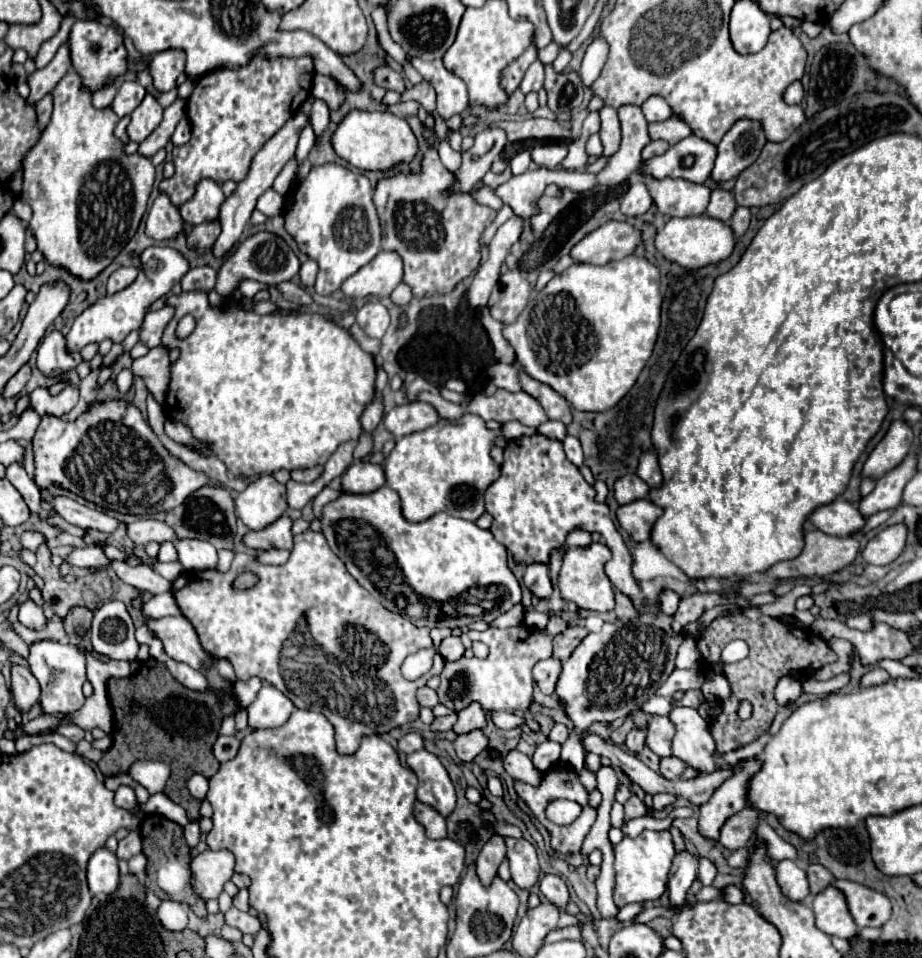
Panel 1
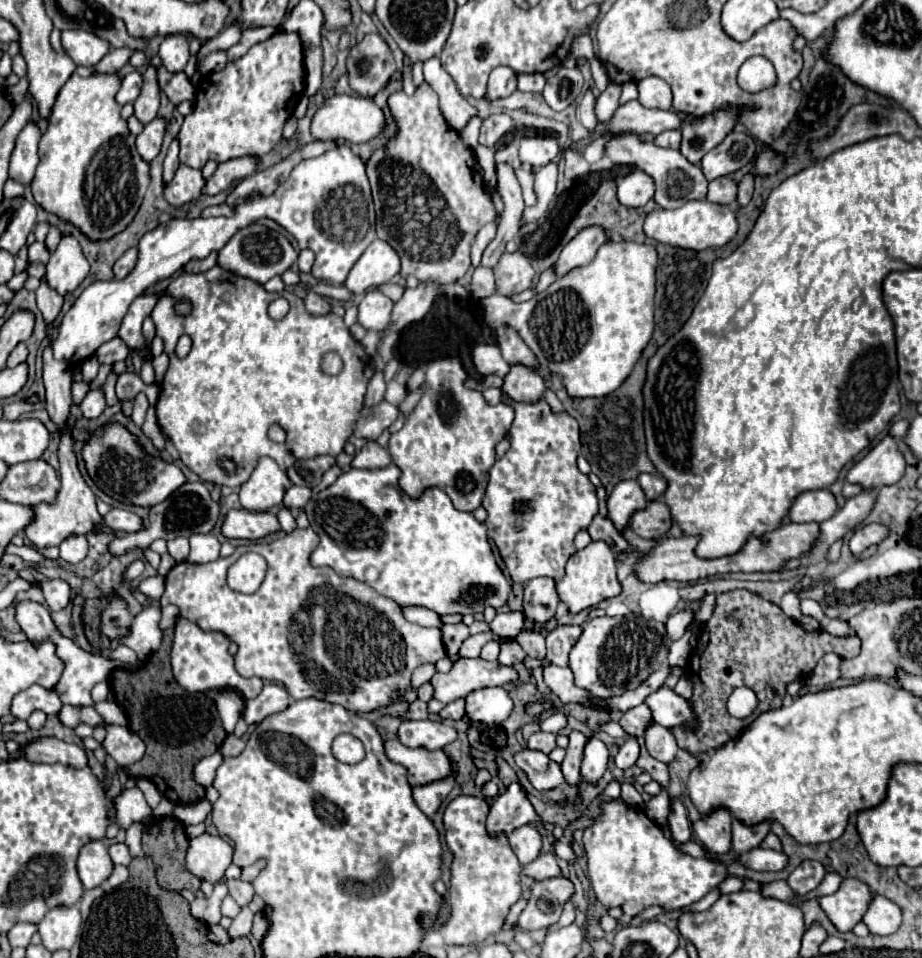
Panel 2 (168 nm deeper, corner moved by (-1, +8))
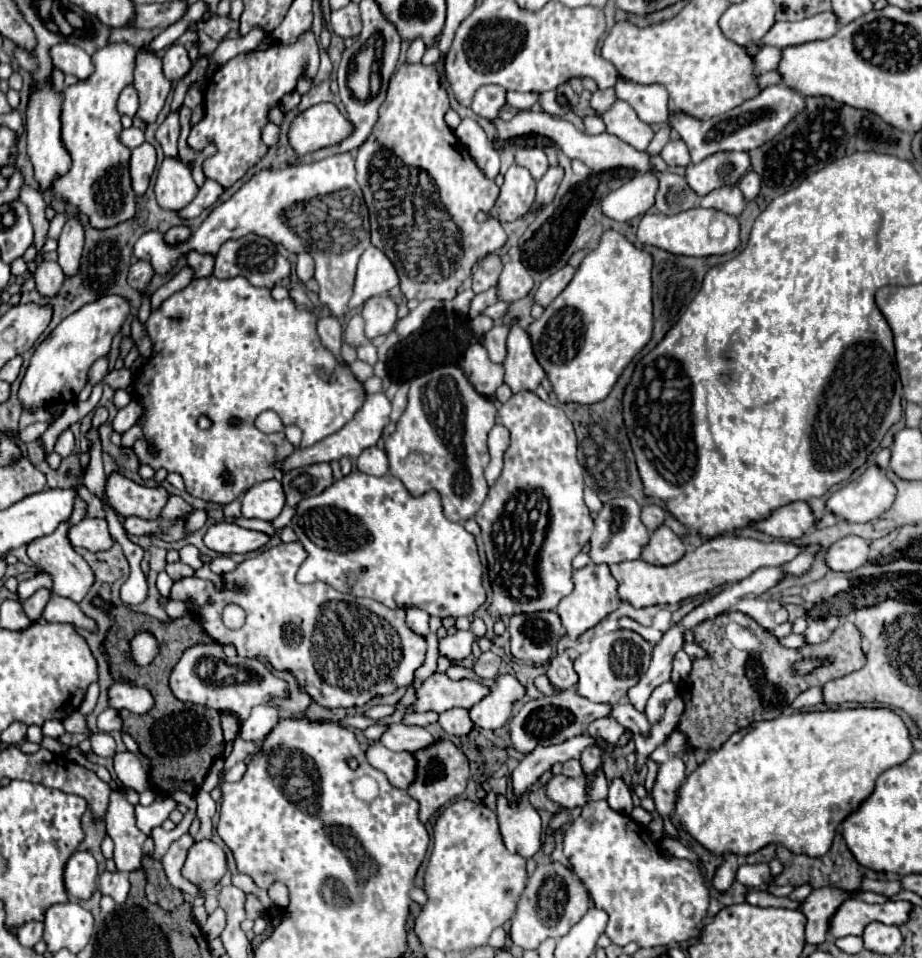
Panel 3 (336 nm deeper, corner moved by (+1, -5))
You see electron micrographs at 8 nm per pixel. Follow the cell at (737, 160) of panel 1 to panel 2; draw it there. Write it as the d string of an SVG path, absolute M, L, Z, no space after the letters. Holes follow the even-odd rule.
M729 132L727 138L707 152L701 160L701 170L707 180L715 180L721 176L727 176L731 172L737 172L739 168L747 166L755 156L755 138L745 132Z

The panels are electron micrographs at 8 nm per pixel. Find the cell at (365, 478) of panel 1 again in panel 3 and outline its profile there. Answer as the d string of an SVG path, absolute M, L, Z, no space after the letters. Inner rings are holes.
M367 447L357 459L357 469L367 475L375 475L375 477L387 475L389 473L389 459L387 459L385 449Z

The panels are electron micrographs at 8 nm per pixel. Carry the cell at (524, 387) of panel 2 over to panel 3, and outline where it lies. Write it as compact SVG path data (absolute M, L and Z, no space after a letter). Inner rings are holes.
M517 319L509 325L507 335L507 357L503 361L505 367L505 383L517 393L519 389L535 391L537 385L543 381L545 371L533 355L531 337L527 329L523 329Z

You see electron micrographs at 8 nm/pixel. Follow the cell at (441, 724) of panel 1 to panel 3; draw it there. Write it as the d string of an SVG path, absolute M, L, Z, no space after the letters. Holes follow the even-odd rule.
M459 707L443 711L439 715L439 723L449 735L455 735L455 737L463 737L473 729L473 721L469 717L469 711L467 709L459 709Z

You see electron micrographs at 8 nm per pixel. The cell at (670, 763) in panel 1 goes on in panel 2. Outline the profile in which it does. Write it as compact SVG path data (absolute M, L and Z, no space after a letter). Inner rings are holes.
M659 724L649 726L649 732L645 732L645 744L649 754L661 762L673 762L679 750L673 732L667 728L661 728Z

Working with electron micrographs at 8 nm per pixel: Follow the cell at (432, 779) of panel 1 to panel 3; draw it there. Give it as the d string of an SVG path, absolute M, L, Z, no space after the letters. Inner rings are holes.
M375 741L367 749L367 761L375 769L383 771L389 783L399 789L407 789L407 785L411 785L411 781L415 779L415 759L407 751L395 753L385 745L381 745L379 741Z

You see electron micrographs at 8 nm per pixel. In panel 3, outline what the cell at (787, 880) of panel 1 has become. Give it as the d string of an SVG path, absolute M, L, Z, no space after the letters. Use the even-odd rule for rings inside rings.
M755 863L755 865L741 865L737 869L737 881L743 883L749 889L759 889L771 879L771 871L767 863Z

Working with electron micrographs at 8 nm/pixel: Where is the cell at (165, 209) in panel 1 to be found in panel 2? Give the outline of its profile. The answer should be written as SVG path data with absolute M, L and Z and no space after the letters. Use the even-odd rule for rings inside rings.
M173 140L173 142L171 142L171 146L169 146L169 152L167 152L167 156L165 156L165 170L163 170L163 184L169 184L169 182L171 182L171 178L173 178L175 170L177 170L177 166L179 166L177 154L179 154L179 144L177 144L177 140Z

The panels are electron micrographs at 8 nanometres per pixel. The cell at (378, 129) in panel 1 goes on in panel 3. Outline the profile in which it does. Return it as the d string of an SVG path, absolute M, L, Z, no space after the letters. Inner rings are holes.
M317 103L299 113L287 131L289 145L297 155L329 147L351 135L351 123L333 103Z

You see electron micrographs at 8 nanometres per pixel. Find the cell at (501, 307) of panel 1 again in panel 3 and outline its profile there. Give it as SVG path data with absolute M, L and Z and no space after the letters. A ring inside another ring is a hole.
M507 261L499 275L497 297L505 303L523 299L533 287L533 279L521 261Z

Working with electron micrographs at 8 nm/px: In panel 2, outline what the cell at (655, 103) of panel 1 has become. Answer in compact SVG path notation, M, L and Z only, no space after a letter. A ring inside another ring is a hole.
M651 76L637 82L637 88L639 88L639 102L645 108L671 110L671 88L665 80Z

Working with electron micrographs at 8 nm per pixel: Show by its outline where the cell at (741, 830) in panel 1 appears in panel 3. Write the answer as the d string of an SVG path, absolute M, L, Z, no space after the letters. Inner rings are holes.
M767 845L767 847L763 847L761 851L749 855L749 857L747 857L747 863L769 863L769 861L775 857L775 849L777 849L775 845Z

